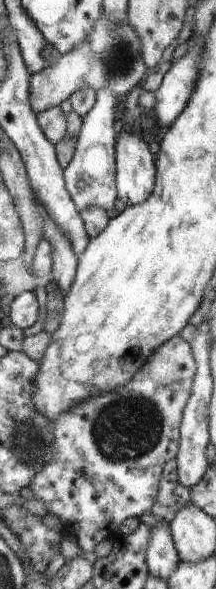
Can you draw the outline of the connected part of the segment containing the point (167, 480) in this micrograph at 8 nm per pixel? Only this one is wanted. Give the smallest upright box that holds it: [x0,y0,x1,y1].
[149,459,190,524]

